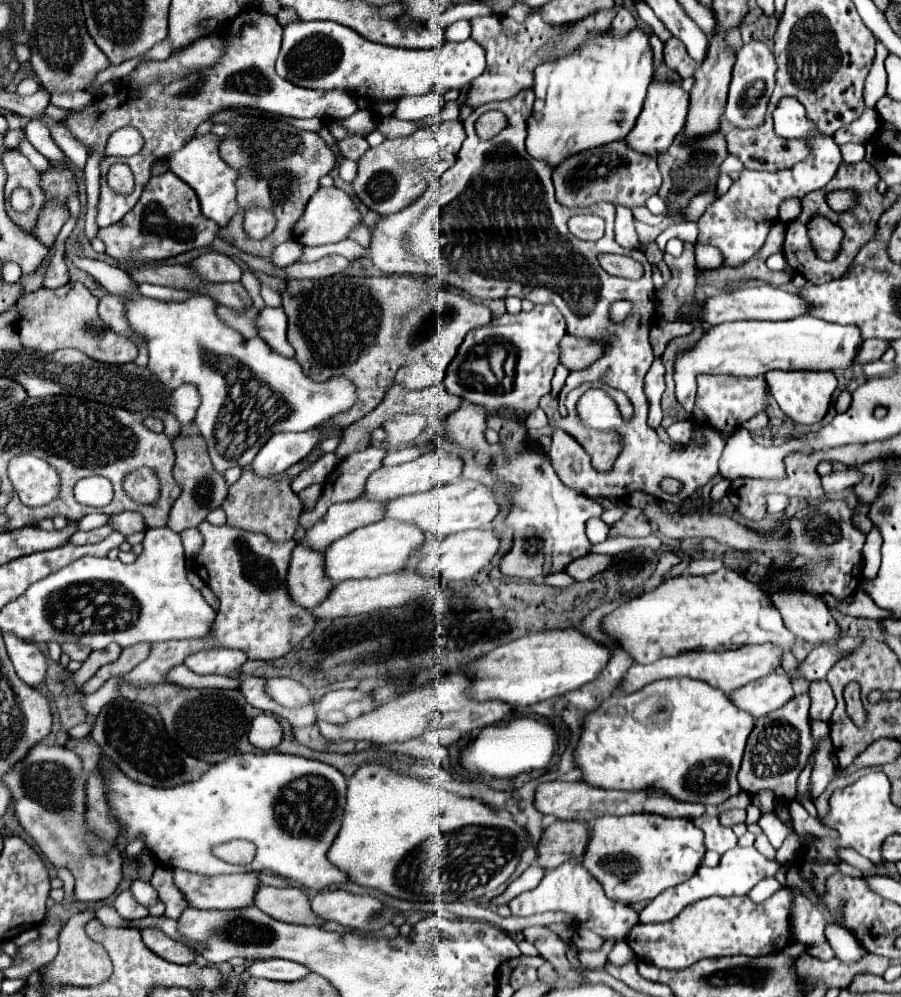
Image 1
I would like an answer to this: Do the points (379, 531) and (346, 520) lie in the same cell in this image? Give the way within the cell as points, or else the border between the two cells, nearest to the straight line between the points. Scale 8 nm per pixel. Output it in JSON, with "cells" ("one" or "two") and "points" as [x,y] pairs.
{"cells":"two","points":[[323,553],[338,538],[353,532],[356,528],[368,526],[368,524],[384,519]]}

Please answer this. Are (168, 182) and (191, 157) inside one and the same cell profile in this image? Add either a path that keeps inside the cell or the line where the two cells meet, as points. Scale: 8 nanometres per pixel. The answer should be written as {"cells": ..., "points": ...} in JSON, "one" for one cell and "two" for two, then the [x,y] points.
{"cells":"two","points":[[170,170],[196,192],[202,214],[216,222],[219,227]]}

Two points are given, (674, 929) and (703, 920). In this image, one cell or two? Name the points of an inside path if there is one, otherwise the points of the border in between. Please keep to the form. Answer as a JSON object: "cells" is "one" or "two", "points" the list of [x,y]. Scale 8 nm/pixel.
{"cells":"one","points":[[689,926]]}

